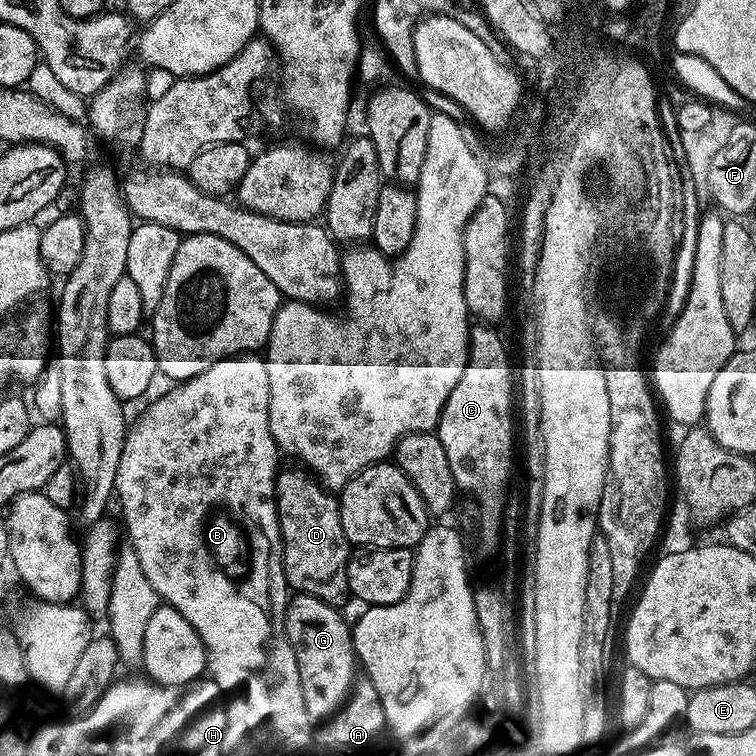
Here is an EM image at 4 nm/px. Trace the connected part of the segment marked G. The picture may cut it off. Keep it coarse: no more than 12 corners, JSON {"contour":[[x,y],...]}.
{"contour":[[293,595],[286,634],[317,722],[358,675],[339,607]]}

